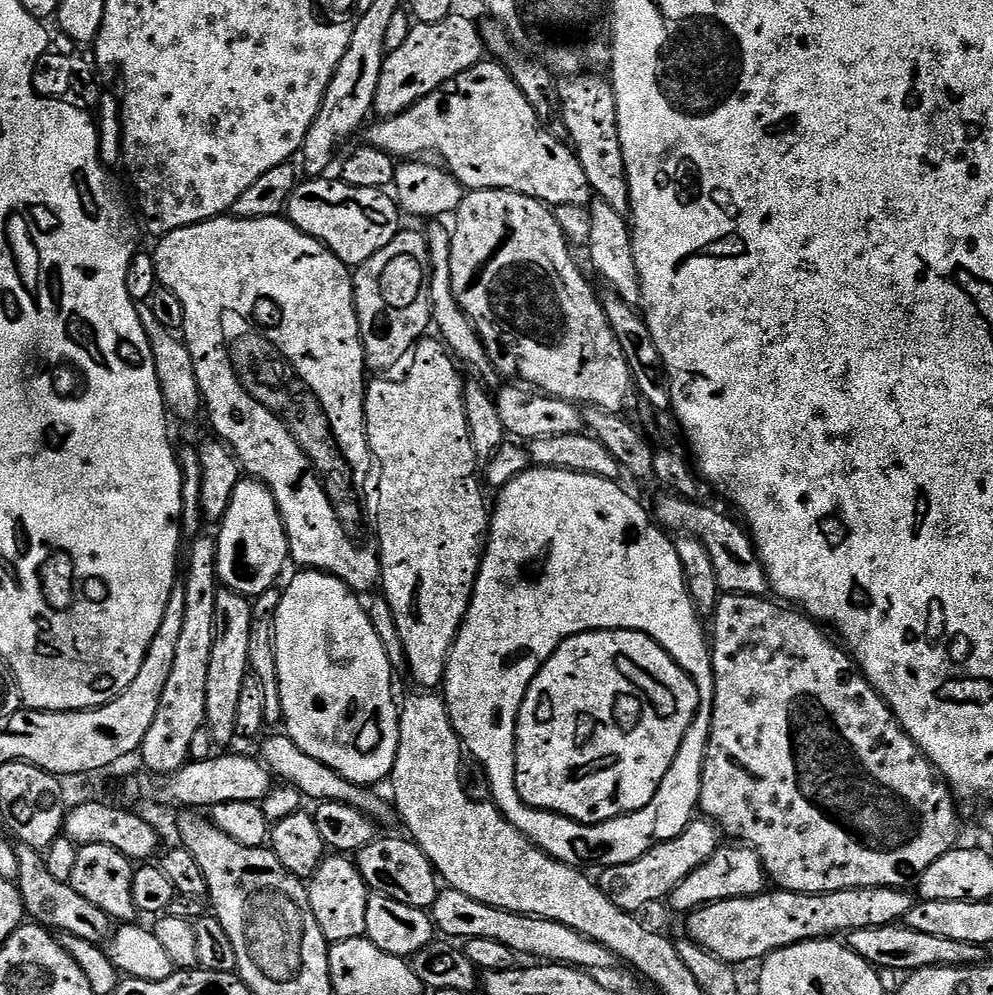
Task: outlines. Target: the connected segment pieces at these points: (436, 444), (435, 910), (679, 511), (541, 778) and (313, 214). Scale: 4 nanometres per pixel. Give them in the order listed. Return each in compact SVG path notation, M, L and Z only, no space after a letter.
M421 338L416 341L414 347L408 351L408 355L403 356L387 374L377 375L376 380L369 379L366 384L366 391L364 394L364 429L368 435L368 449L371 450L375 463L380 463L380 489L376 492L376 524L374 523L374 535L376 543L380 546L380 583L379 587L382 589L384 601L390 606L390 610L394 614L394 623L398 625L398 638L402 640L402 646L406 652L408 659L407 671L412 672L412 676L417 680L419 687L424 690L436 690L443 685L444 671L448 665L448 652L454 646L456 635L460 633L460 627L464 624L464 615L468 612L468 606L472 601L472 587L476 581L476 575L480 569L480 558L484 554L484 545L486 543L486 531L490 523L490 508L489 505L484 505L484 496L480 493L480 480L476 477L476 464L478 464L478 457L474 454L474 446L470 442L470 426L466 422L466 406L464 405L464 385L460 380L460 372L456 369L458 367L457 361L450 355L448 348L445 347L439 339L428 340L429 338Z
M445 887L437 894L436 901L430 909L430 915L433 925L438 929L439 935L441 932L444 935L441 937L451 938L456 942L467 942L473 940L473 938L490 938L491 940L502 942L511 952L517 953L521 957L532 956L528 958L535 958L540 962L570 964L574 968L583 968L585 970L600 970L596 968L608 968L611 964L614 964L612 953L605 950L598 942L578 934L573 928L567 928L553 920L539 920L536 916L521 916L518 912L507 912L489 904L483 904L474 898L470 898L470 894L462 894L462 890Z
M664 494L656 504L656 512L654 508L655 523L669 533L698 538L698 542L702 542L702 546L710 550L710 562L714 562L714 574L718 578L721 593L767 597L770 592L768 575L764 572L760 557L756 554L756 545L752 543L749 533L735 519L727 520L722 513L696 503L700 502L675 494Z
M605 630L603 632L583 632L577 636L563 640L556 648L556 653L538 670L538 674L530 682L516 719L516 789L518 794L532 808L541 808L544 812L556 812L580 824L601 824L619 816L628 816L631 812L650 806L654 794L658 794L658 786L662 786L662 778L666 778L666 770L680 753L682 742L688 733L690 722L698 710L700 695L696 683L689 678L666 654L658 642L654 642L646 634L630 630Z
M308 178L297 183L296 189L290 194L286 219L300 232L321 240L333 254L344 264L359 266L365 264L382 246L390 246L390 242L402 231L402 213L393 197L387 191L378 188L359 188L345 184L339 178Z

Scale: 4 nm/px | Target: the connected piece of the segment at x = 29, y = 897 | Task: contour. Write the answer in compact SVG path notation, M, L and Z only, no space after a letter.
M16 844L18 854L18 878L14 881L24 903L24 911L29 921L35 922L41 928L47 928L53 933L74 934L74 938L86 938L86 942L103 945L114 931L114 921L98 906L86 902L78 890L70 882L58 882L50 874L50 866L44 861L45 853L34 846Z

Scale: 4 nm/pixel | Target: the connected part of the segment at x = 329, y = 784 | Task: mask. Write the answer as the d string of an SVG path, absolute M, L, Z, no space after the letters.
M286 734L267 736L263 737L263 740L265 739L264 745L261 746L260 752L258 751L259 759L277 781L297 788L304 796L305 801L323 802L329 800L330 802L342 802L354 806L359 812L366 813L377 825L397 823L398 813L395 807L389 801L387 804L376 793L376 790L363 784L351 784L346 778L342 778L342 774L330 770L330 766L310 758L310 754L306 754L306 750L298 747Z

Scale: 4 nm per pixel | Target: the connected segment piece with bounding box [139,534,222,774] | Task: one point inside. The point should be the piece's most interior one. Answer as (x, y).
(182, 712)

